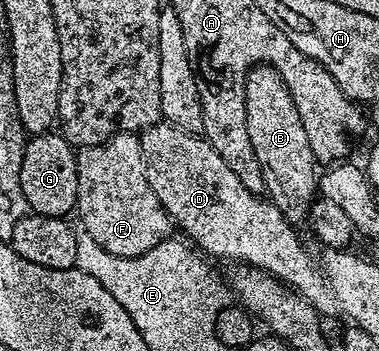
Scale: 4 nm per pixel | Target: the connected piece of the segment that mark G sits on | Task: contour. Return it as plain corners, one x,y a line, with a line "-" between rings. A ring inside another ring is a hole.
60,133
34,135
25,144
23,165
19,169
19,185
26,208
34,215
56,219
68,216
76,208
79,177
77,151

